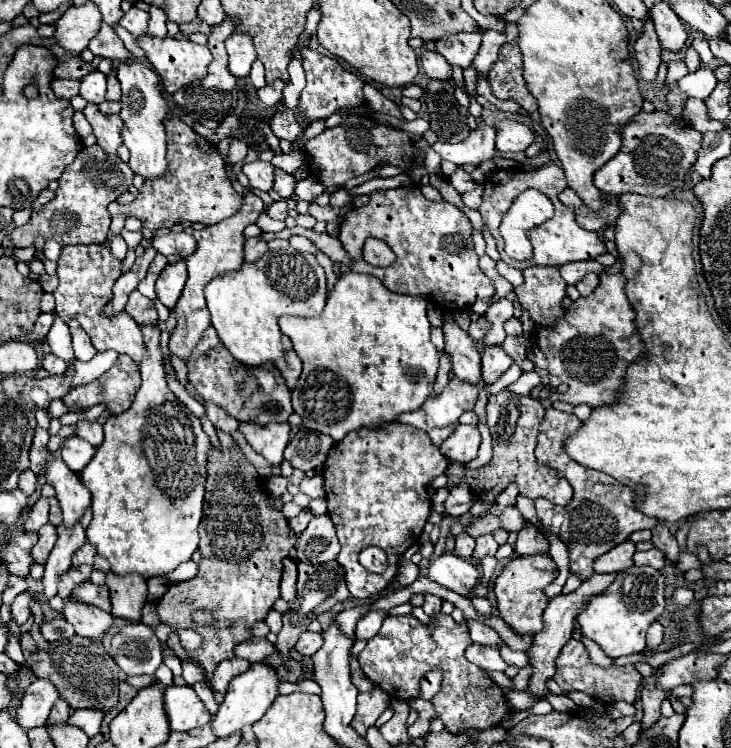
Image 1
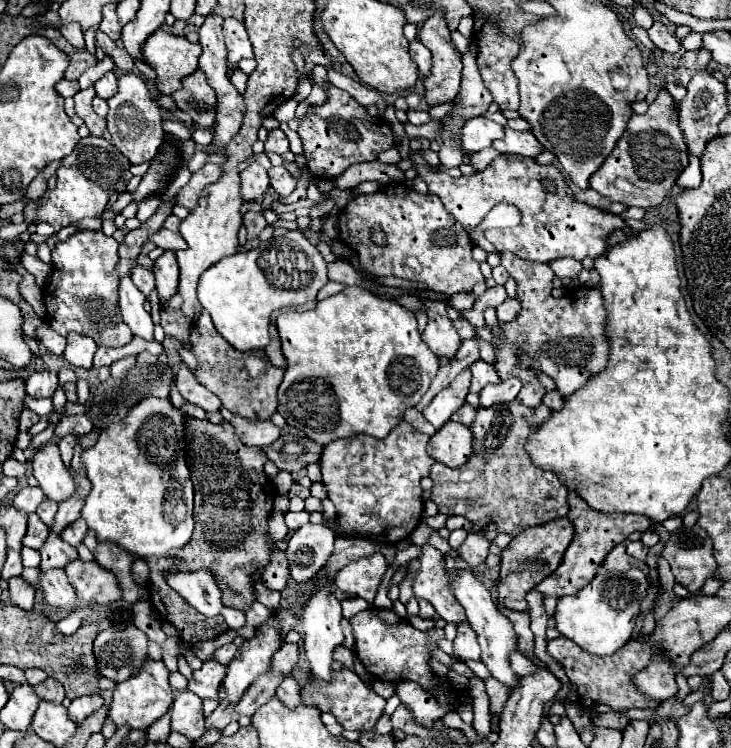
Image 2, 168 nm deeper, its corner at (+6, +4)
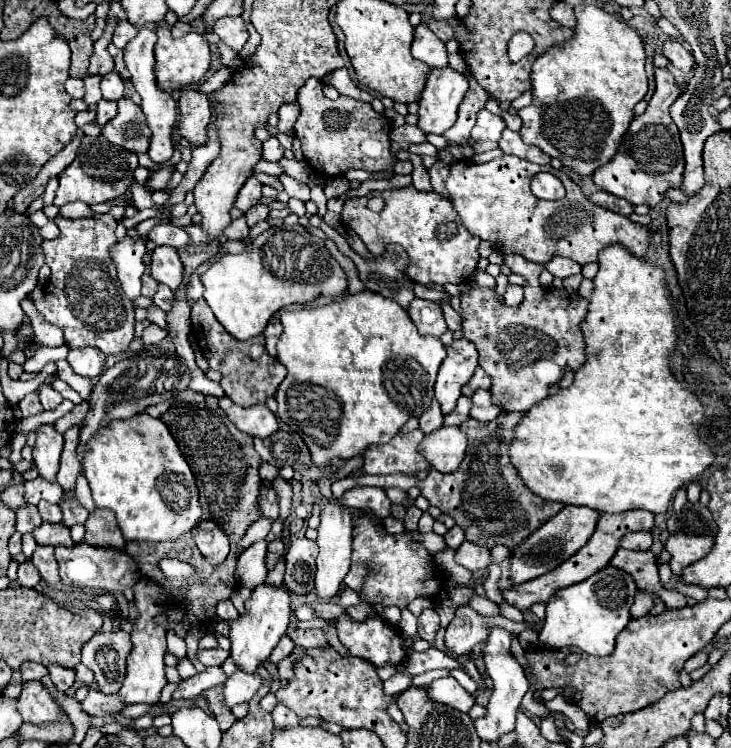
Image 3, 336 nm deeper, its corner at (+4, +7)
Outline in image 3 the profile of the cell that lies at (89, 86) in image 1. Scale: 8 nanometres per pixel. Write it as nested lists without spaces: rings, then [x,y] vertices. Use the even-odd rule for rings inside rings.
[[[109,18],[103,36],[93,44],[93,54],[89,58],[89,74],[103,74],[105,76],[105,74],[113,72],[113,58],[107,52],[107,46],[111,44],[111,36],[113,36],[117,22],[119,22],[117,18]]]

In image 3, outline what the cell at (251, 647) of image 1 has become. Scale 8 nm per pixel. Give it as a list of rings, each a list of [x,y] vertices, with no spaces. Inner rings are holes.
[[[213,648],[213,650],[197,650],[197,660],[201,660],[205,666],[221,666],[227,660],[229,652],[221,650],[221,648]]]

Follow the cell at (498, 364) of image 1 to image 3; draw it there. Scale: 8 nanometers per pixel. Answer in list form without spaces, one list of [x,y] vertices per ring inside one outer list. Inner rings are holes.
[[[477,366],[477,370],[475,370],[475,374],[471,376],[471,380],[461,388],[461,394],[463,396],[471,396],[475,390],[479,390],[479,388],[489,388],[489,376],[485,374],[485,370],[481,370],[479,366]]]

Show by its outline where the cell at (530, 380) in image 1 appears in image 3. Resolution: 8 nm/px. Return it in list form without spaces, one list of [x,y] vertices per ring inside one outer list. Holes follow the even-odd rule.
[[[475,390],[475,394],[471,396],[471,412],[469,412],[469,418],[475,418],[477,422],[489,422],[493,418],[499,416],[501,408],[499,406],[493,406],[491,402],[491,394],[487,390]]]

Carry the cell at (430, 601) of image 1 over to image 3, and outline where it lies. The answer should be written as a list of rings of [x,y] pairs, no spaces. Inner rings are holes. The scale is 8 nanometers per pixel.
[[[427,608],[427,610],[419,616],[419,628],[417,628],[419,638],[423,638],[423,640],[427,640],[429,644],[433,644],[437,630],[439,630],[439,616],[437,616],[437,612],[435,612],[433,608]]]

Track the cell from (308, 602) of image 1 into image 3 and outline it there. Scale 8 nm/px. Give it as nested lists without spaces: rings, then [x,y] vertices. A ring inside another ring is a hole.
[[[277,704],[273,710],[273,732],[285,730],[285,728],[293,728],[299,724],[297,714],[293,714],[293,710],[289,710],[287,706]]]

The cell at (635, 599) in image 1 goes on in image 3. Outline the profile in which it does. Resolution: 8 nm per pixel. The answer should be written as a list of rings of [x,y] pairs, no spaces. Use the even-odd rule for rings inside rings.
[[[605,566],[587,580],[573,584],[569,588],[557,590],[547,602],[545,626],[539,632],[539,642],[545,648],[565,648],[577,646],[593,656],[607,656],[615,648],[617,634],[631,620],[629,608],[637,586],[629,574],[617,570],[615,566]]]

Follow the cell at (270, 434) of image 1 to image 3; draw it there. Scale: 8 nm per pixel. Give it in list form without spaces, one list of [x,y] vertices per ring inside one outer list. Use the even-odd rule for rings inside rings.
[[[223,396],[219,400],[219,406],[225,410],[229,420],[245,434],[251,434],[257,438],[269,438],[279,428],[275,414],[265,404],[243,408],[233,404],[227,396]]]

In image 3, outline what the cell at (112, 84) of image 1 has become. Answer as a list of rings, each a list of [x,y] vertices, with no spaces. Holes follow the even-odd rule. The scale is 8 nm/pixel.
[[[109,72],[107,76],[103,76],[101,80],[101,92],[105,100],[121,100],[125,96],[125,82],[117,72]]]

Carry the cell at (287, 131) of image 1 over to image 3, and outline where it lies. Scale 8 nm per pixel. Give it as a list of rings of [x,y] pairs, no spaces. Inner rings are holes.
[[[271,136],[269,140],[263,142],[263,160],[279,162],[281,158],[283,158],[283,146],[279,144],[279,140],[275,136]]]

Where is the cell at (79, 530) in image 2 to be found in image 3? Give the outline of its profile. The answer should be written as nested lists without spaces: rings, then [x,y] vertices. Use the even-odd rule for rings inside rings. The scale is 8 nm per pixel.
[[[63,500],[61,504],[61,510],[63,510],[63,524],[65,526],[73,526],[73,524],[83,524],[89,516],[87,508],[81,506],[79,500]]]

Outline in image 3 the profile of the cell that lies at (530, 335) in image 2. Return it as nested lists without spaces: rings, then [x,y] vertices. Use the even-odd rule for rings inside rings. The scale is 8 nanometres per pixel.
[[[517,254],[505,256],[505,264],[515,274],[521,274],[527,280],[525,298],[519,306],[511,308],[495,294],[495,290],[487,288],[469,288],[461,292],[461,320],[463,320],[463,336],[477,346],[479,352],[479,366],[491,376],[491,400],[495,406],[501,406],[503,412],[527,412],[533,404],[541,402],[547,396],[547,388],[561,380],[563,370],[579,370],[581,362],[585,360],[583,350],[583,334],[581,334],[581,320],[587,314],[587,300],[579,294],[575,296],[557,296],[547,288],[541,288],[539,276],[545,270],[541,264],[533,264]]]

